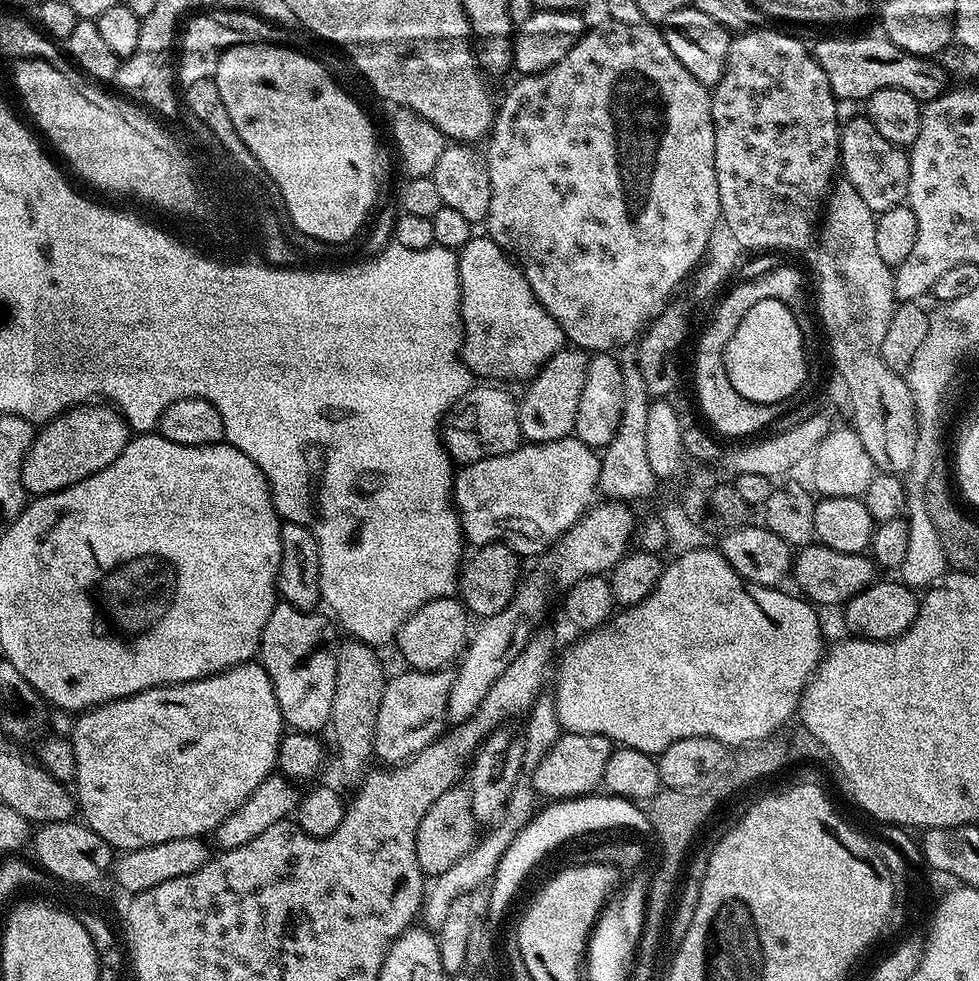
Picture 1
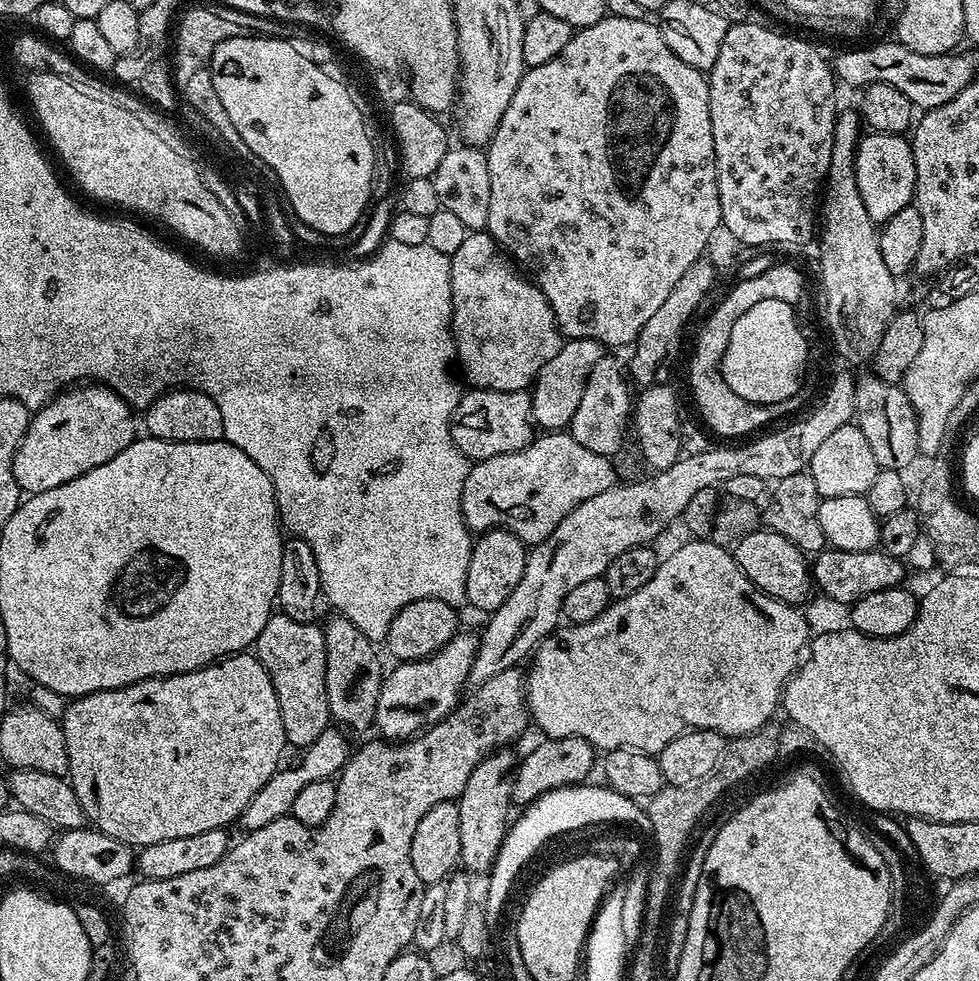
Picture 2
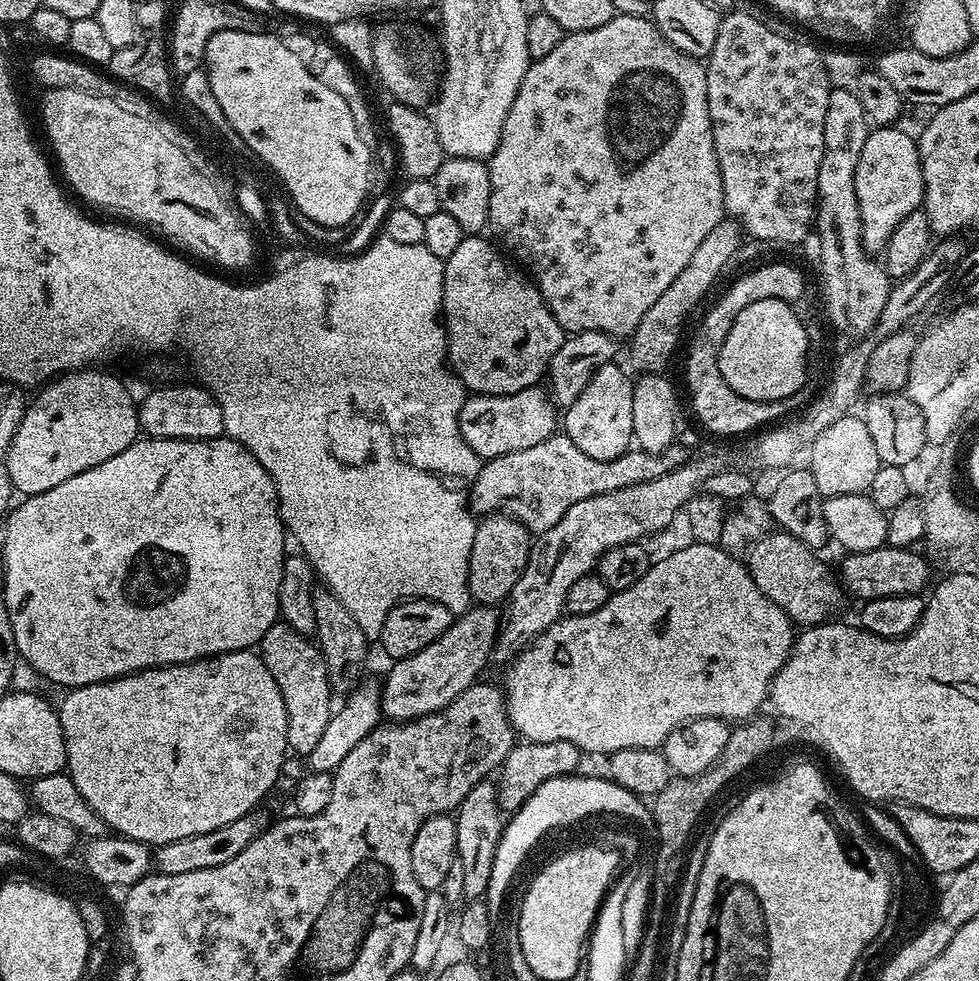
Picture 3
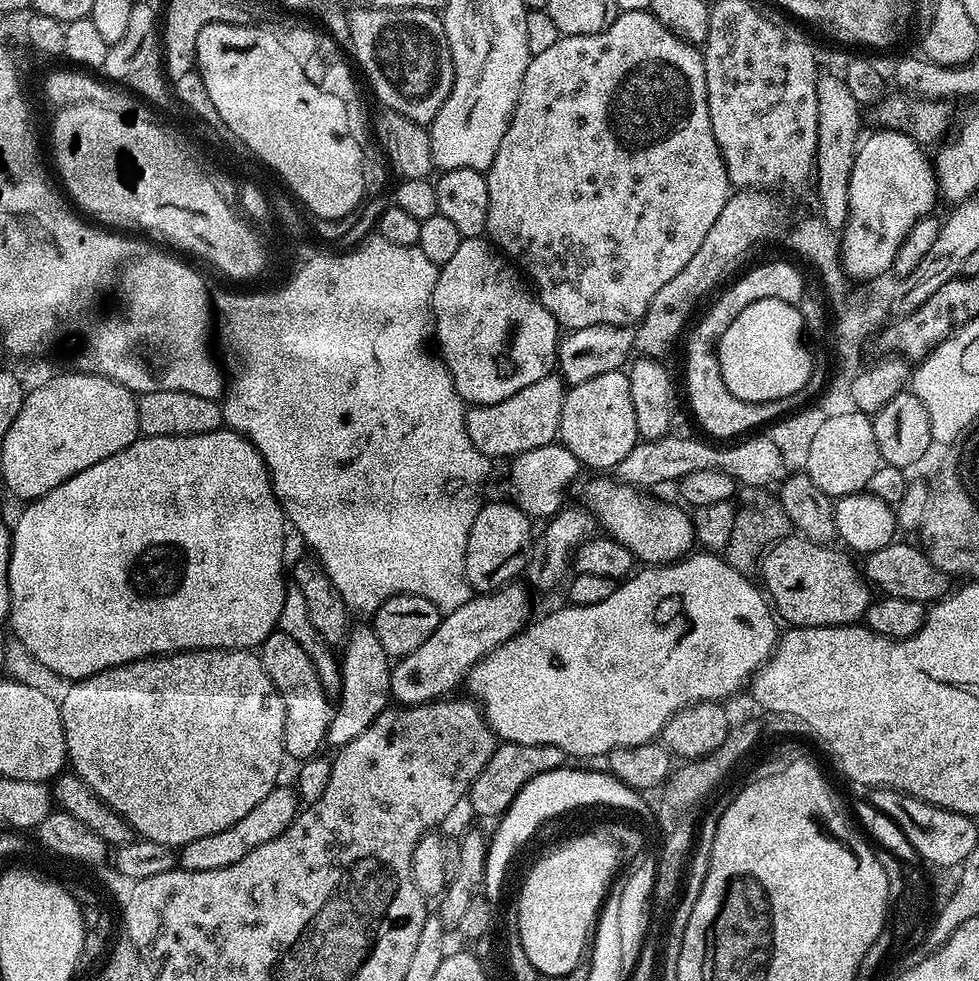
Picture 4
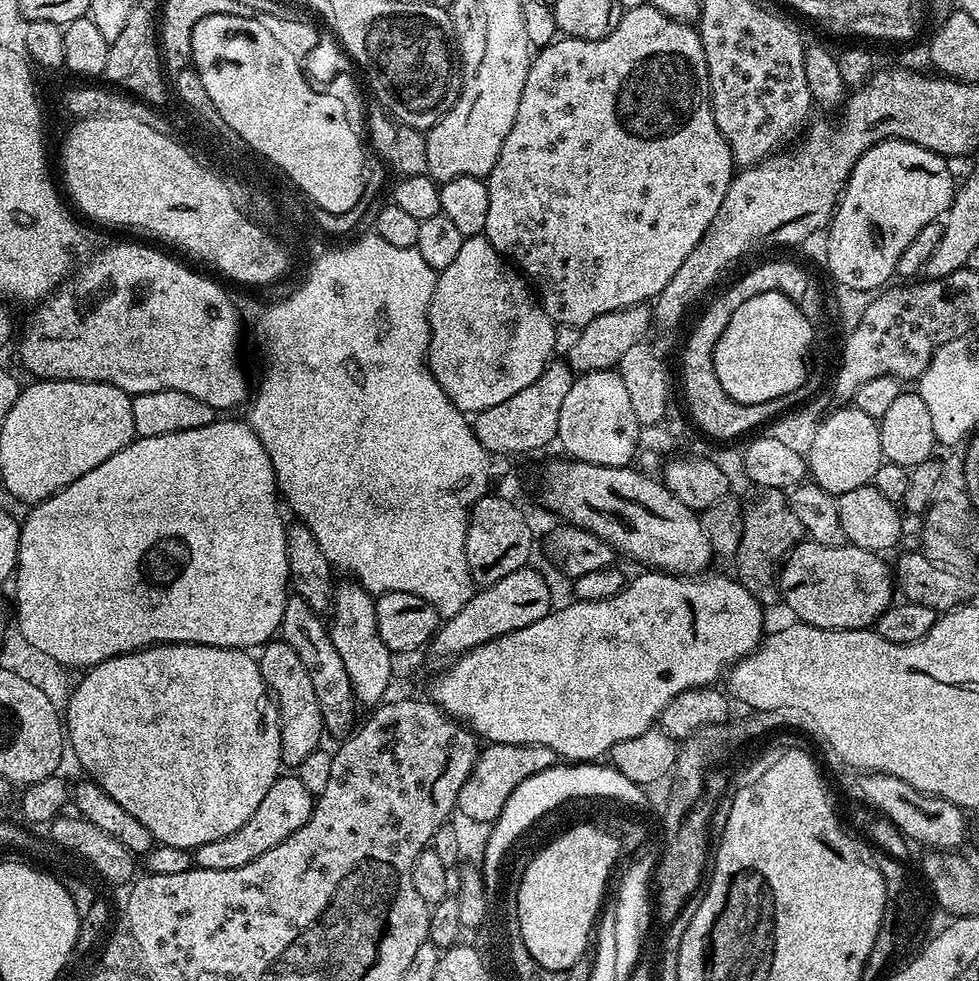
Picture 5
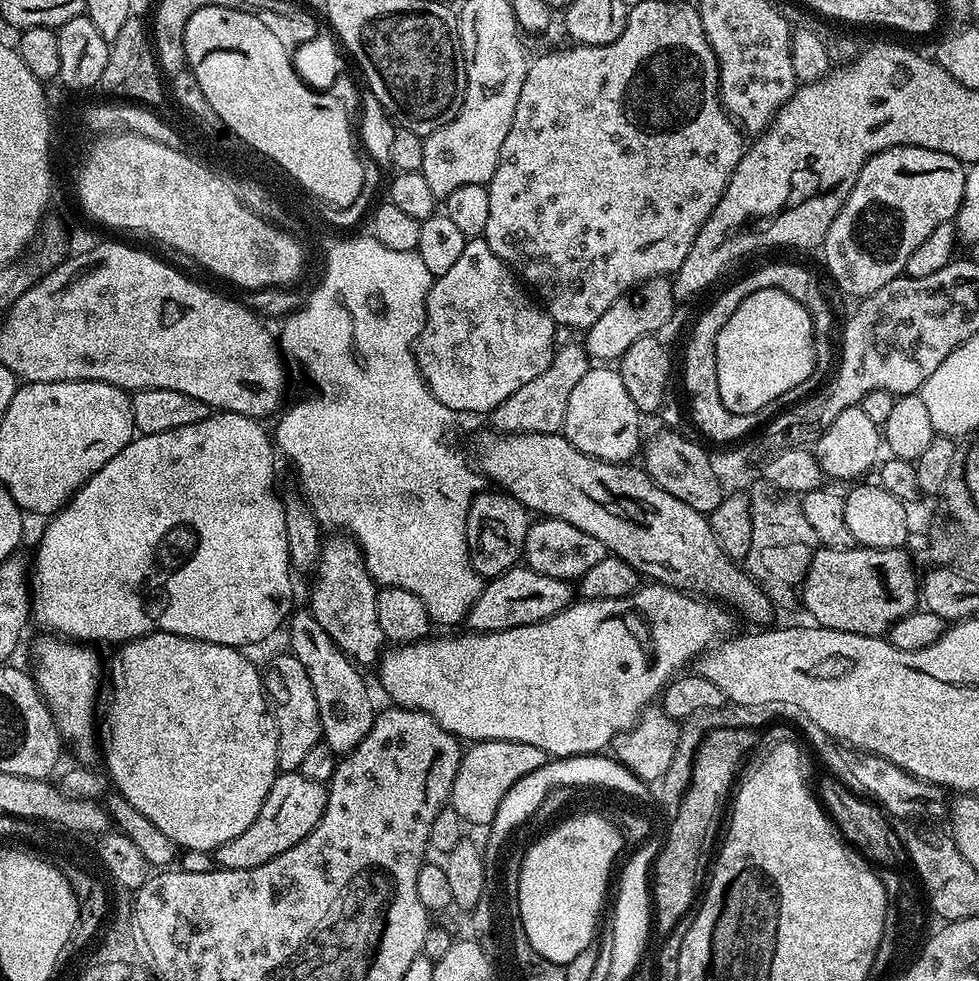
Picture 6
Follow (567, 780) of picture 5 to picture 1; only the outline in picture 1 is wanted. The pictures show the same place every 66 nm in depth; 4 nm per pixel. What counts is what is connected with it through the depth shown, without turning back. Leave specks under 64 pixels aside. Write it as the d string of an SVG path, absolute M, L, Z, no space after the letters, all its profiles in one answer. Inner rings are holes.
M589 794L573 800L557 800L541 807L532 821L510 842L502 862L498 862L496 875L490 881L492 893L488 896L488 924L500 926L505 923L504 911L508 903L516 896L520 883L532 872L532 867L543 856L548 856L559 844L567 845L576 835L587 836L590 830L605 834L611 828L633 828L636 832L648 832L649 820L647 811L639 803L623 800L621 796L611 794Z

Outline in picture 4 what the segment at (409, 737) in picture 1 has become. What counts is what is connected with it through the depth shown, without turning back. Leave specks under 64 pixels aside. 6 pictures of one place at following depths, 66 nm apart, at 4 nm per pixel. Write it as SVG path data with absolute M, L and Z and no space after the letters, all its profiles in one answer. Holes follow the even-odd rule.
M513 582L505 584L503 588L495 592L482 592L473 595L471 600L466 601L458 610L447 613L441 619L438 630L418 646L409 656L397 659L392 669L392 695L391 699L397 705L428 704L432 700L447 697L456 687L463 685L468 679L470 671L478 661L486 658L502 642L506 642L511 636L516 636L524 631L530 623L532 612L532 600L528 597L529 589L523 583Z

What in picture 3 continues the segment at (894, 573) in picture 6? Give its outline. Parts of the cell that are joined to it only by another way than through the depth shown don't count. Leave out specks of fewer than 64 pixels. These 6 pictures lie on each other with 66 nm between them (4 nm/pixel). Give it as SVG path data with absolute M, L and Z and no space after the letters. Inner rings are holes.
M773 530L767 536L763 536L756 544L753 544L746 553L746 567L754 586L774 602L792 620L796 626L815 626L823 624L829 619L831 612L840 608L840 603L846 600L846 593L837 577L819 560L813 549L807 548L798 538L794 538L789 532Z

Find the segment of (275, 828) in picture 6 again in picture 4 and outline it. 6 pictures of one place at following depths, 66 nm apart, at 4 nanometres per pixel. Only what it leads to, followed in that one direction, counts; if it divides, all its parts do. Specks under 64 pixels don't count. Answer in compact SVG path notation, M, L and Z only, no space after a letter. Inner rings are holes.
M278 786L241 818L234 822L226 830L218 834L206 834L206 838L194 838L194 842L183 845L178 852L178 864L186 872L197 872L198 870L222 870L222 866L234 866L234 862L242 862L250 850L262 846L262 842L270 842L290 826L290 822L296 817L298 811L298 797L291 787Z

